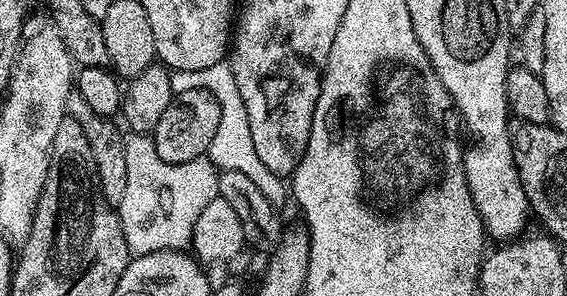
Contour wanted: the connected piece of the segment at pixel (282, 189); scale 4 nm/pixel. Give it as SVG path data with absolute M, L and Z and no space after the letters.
M223 61L216 65L208 65L208 69L196 69L189 73L178 73L173 76L175 92L187 91L188 89L204 89L208 93L212 93L212 97L216 97L216 101L220 105L220 125L216 125L216 137L212 137L212 145L208 152L208 158L215 164L219 172L235 171L236 173L244 173L264 193L272 206L282 209L288 203L288 187L284 182L283 176L272 173L268 169L268 165L264 165L264 161L260 161L260 157L256 157L256 145L252 145L252 129L248 129L248 113L244 101L240 101L240 89L236 77L232 73L229 62Z

